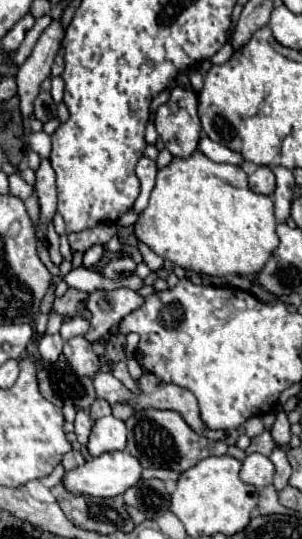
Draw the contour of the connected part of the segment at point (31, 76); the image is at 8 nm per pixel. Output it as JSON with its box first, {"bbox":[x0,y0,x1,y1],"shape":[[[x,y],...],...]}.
{"bbox":[16,22,64,124],"shape":[[[52,22],[36,42],[32,54],[28,60],[18,68],[16,82],[18,82],[18,96],[20,96],[20,112],[24,118],[24,124],[28,124],[28,118],[32,114],[34,98],[40,92],[40,84],[50,76],[50,68],[54,64],[54,56],[60,48],[60,42],[64,38],[64,30],[60,22]]]}

